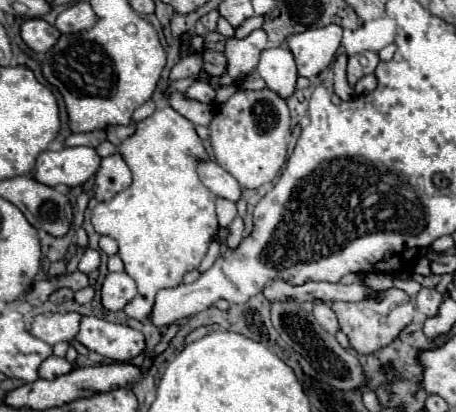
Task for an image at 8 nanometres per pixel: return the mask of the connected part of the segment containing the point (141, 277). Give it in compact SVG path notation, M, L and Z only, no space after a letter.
M165 106L153 116L137 122L135 132L119 146L119 154L131 168L131 186L119 192L113 200L101 202L93 209L87 208L85 214L89 212L89 220L97 234L105 234L117 240L125 272L137 282L137 296L125 306L125 314L135 320L145 320L153 308L153 298L157 290L179 286L183 274L195 270L205 258L209 244L213 242L219 230L215 214L215 194L203 186L195 168L195 160L207 160L203 142L195 134L193 124L179 112L175 112L171 106Z

